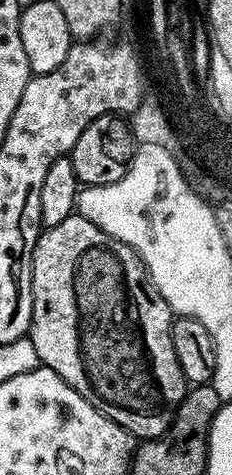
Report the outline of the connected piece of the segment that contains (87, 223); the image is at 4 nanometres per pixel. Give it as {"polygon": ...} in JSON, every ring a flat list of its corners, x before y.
{"polygon":[[73,215,69,219,57,223,57,227,43,229,40,232,31,256,31,290,33,291,33,315,31,316,29,336,33,347,37,347,40,362,46,368,57,371,57,375,61,375,61,379,65,379,65,383,69,383,69,387,73,387,73,391,77,391,90,405,97,407,97,411,101,411,101,415,113,419,113,423,117,423,122,429,129,431,132,437,136,439,160,437,171,426,171,420,175,418,175,411,183,402,189,386,181,371,181,363,177,363,177,351,173,351,172,311,157,291,150,275,147,274,147,268,143,266,143,261,133,251,133,247,113,239,89,219]]}

